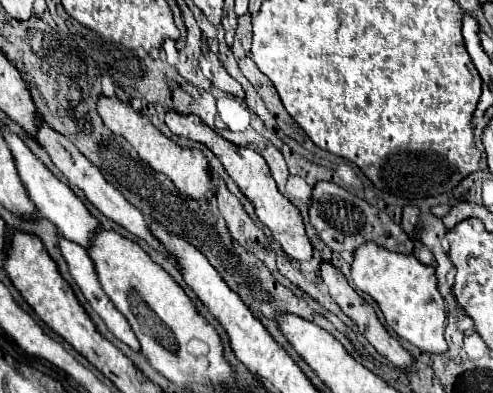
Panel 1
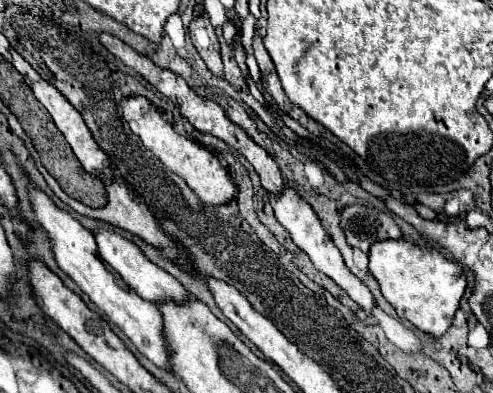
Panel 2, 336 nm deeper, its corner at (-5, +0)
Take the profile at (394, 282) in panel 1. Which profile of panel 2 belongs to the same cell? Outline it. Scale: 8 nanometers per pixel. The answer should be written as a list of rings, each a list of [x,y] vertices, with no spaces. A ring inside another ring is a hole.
[[[387,239],[373,243],[369,249],[369,273],[379,281],[383,297],[395,307],[397,315],[433,337],[441,337],[451,327],[453,315],[459,309],[459,301],[467,289],[467,275],[459,263],[447,259],[435,247],[421,247],[407,239]]]

